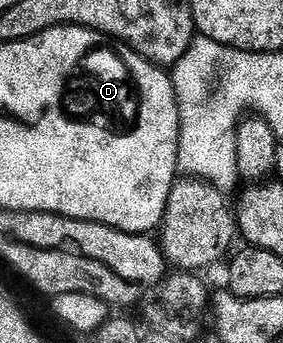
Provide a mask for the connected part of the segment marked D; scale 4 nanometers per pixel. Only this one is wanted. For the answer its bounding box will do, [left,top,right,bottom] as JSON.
[58,32,140,138]

